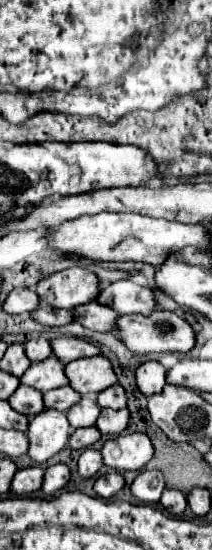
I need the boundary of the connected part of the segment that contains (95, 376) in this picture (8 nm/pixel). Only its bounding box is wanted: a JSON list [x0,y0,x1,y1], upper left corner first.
[65,356,117,394]

